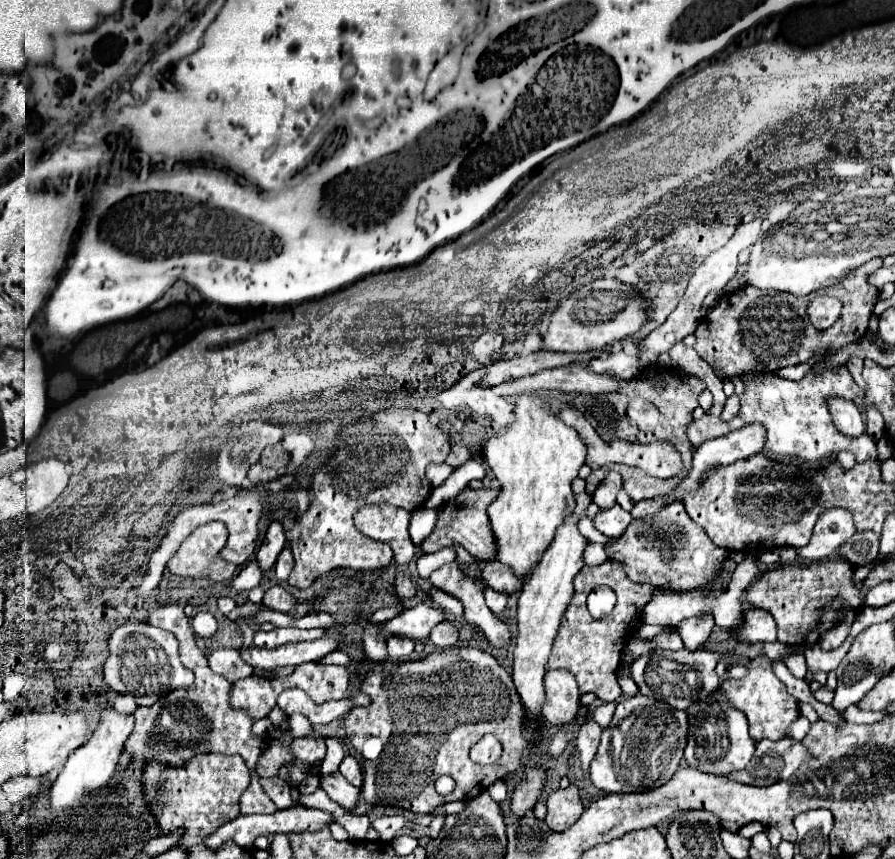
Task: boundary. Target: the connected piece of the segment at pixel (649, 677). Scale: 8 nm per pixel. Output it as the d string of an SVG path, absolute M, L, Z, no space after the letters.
M655 649L653 653L633 661L631 677L637 683L641 695L663 699L675 709L689 709L691 703L707 699L707 695L711 695L719 687L719 677L715 673L715 665L719 659L721 659L719 653L707 649L699 649L699 651Z

